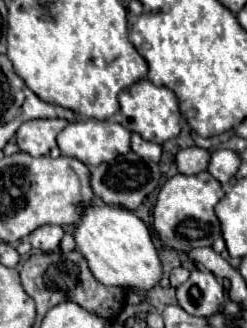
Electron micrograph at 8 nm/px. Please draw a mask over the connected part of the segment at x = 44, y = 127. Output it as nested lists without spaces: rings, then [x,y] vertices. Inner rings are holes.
[[[43,118],[27,120],[17,130],[17,146],[31,156],[45,156],[55,146],[57,134],[67,126],[67,120]]]

